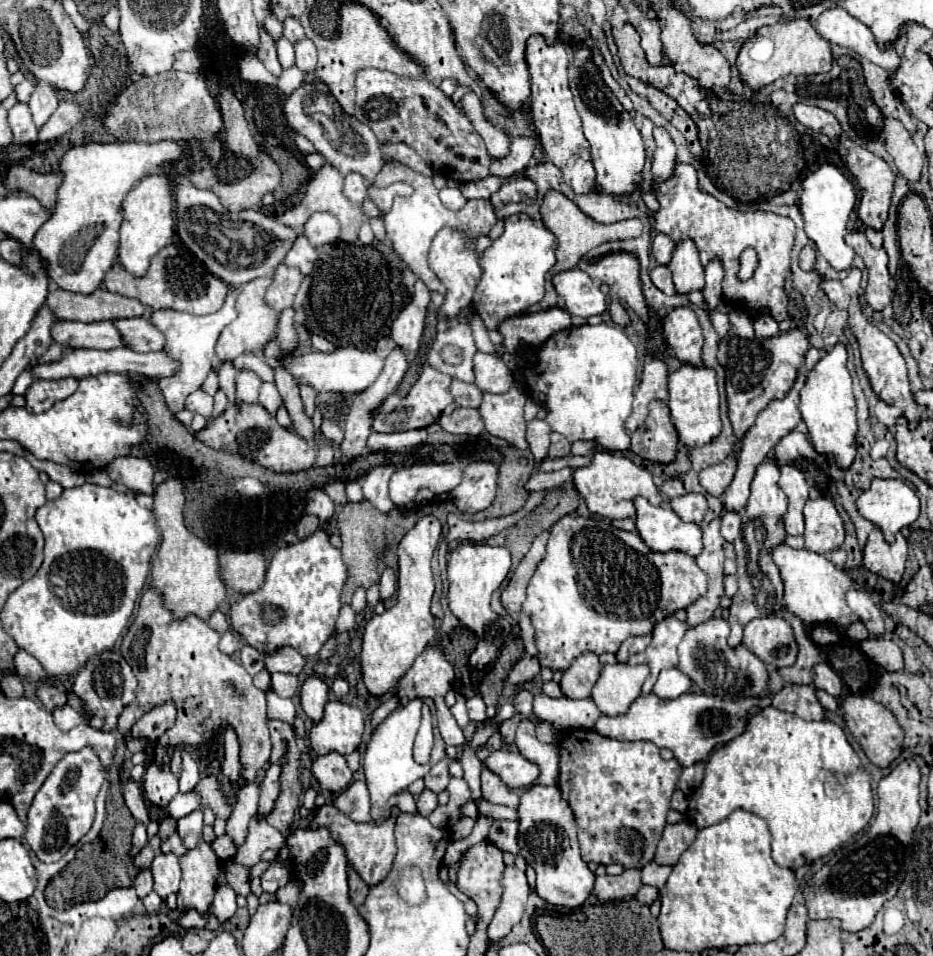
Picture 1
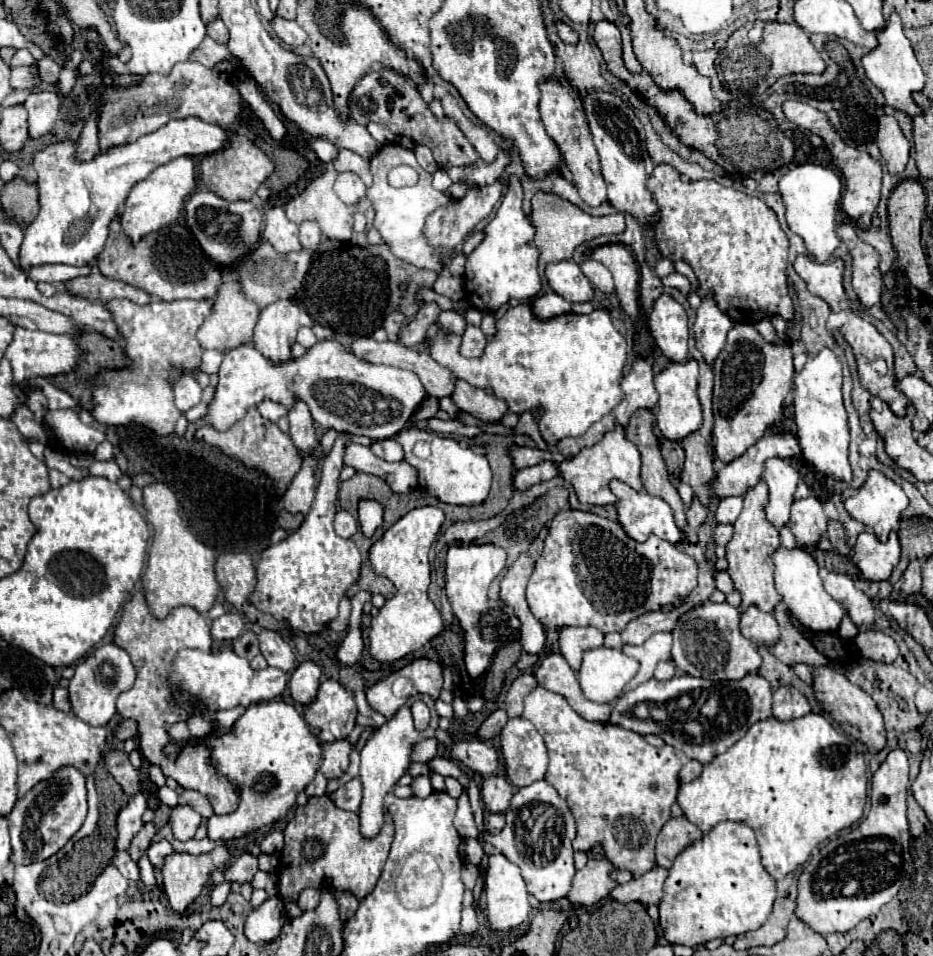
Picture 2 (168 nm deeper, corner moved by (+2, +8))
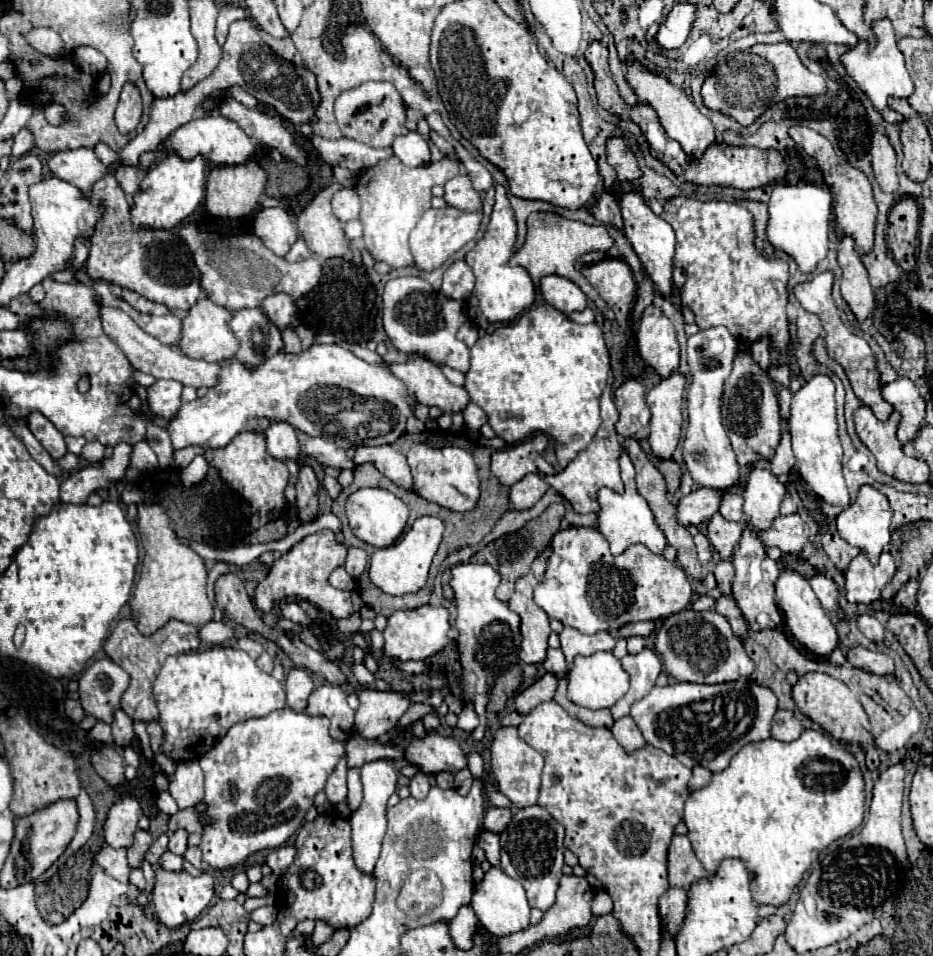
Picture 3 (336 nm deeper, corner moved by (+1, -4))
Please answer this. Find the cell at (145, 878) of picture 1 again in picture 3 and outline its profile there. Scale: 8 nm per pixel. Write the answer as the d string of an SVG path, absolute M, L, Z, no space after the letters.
M104 845L96 853L96 863L114 879L128 883L130 877L130 865L126 861L126 849L112 849L110 845Z

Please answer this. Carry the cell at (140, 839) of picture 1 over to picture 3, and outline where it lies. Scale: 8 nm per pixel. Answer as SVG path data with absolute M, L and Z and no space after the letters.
M124 797L112 805L104 823L104 839L110 847L130 847L134 833L138 831L138 819L142 815L140 803L134 797Z

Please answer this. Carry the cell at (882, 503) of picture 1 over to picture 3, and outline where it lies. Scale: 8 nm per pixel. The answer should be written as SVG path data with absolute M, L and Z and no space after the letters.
M862 485L858 499L836 517L838 533L842 535L842 539L846 539L850 545L866 551L872 563L878 561L880 553L890 543L890 521L892 521L892 507L890 507L886 495L882 495L872 485Z

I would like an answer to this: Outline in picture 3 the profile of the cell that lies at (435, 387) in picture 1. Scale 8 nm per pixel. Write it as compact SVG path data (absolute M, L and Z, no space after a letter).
M314 343L308 351L302 351L298 355L280 351L274 357L252 367L240 361L222 363L218 373L218 383L210 387L210 391L204 397L198 397L192 403L184 403L182 411L178 413L178 419L170 421L168 433L172 437L174 449L188 445L226 447L234 439L234 435L244 431L246 421L264 417L270 421L278 421L278 419L286 421L294 429L310 437L334 439L334 443L338 443L338 447L342 449L358 447L358 443L368 447L380 447L380 445L390 445L400 435L404 435L406 419L414 415L412 411L414 403L416 397L410 395L406 383L400 381L388 369L380 365L370 365L340 345Z

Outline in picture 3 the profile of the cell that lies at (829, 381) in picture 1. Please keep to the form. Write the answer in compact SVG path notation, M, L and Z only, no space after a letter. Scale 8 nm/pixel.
M814 375L800 391L794 393L790 405L792 449L798 461L798 471L810 489L830 505L848 507L850 493L842 473L842 443L838 437L834 381L828 375Z

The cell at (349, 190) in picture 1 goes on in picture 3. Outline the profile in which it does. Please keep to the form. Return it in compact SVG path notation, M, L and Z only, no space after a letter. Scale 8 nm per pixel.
M340 189L332 199L332 209L340 221L358 219L358 213L360 213L358 193L354 189Z

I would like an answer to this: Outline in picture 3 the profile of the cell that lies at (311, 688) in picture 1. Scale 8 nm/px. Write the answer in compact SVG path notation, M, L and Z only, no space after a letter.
M292 669L286 675L286 695L288 695L288 707L302 713L308 705L308 697L314 691L314 683L308 671L304 669Z

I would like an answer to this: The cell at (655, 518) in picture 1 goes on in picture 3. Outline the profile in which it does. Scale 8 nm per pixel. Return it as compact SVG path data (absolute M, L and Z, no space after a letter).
M622 451L622 455L620 455L620 469L622 469L624 485L626 485L624 495L618 495L618 493L610 491L608 487L598 491L598 503L602 507L602 511L598 513L598 531L608 539L610 551L614 555L624 553L630 545L646 545L652 553L662 553L664 547L668 545L666 535L658 527L658 523L654 519L654 513L652 513L650 505L646 503L646 499L636 491L636 485L634 485L634 465L632 465L632 461L630 461L626 451Z

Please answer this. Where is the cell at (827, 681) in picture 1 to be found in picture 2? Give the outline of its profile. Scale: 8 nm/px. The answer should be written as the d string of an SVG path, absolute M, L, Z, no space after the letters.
M815 667L813 669L813 695L821 703L823 711L829 713L849 735L863 741L869 753L879 753L885 747L885 727L883 727L883 715L879 713L875 701L871 695L867 695L863 689L853 685L843 673L831 669L831 667Z

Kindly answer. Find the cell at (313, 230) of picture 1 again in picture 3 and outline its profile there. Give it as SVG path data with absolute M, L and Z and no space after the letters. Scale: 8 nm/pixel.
M298 239L284 259L286 261L302 261L302 259L308 259L308 257L312 257L312 251L308 249L308 245L306 245L304 239Z

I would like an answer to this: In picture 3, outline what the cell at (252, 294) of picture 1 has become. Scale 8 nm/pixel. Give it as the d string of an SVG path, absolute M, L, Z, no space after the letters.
M202 295L202 299L198 299L198 303L184 317L182 341L180 341L182 353L192 359L202 359L202 361L212 361L212 363L232 359L240 349L240 341L236 333L228 327L230 319L232 319L232 313L226 307L216 305L208 295Z

